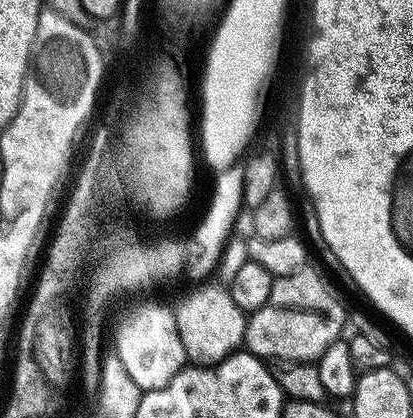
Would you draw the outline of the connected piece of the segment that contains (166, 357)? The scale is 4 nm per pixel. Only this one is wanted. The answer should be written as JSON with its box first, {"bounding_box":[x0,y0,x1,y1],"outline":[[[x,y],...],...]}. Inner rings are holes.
{"bounding_box":[114,304,187,392],"outline":[[[142,304],[122,325],[114,336],[116,354],[128,370],[128,378],[136,382],[143,392],[160,390],[176,378],[180,369],[187,367],[184,342],[180,342],[180,334],[176,326],[173,307],[165,308],[162,304]]]}

